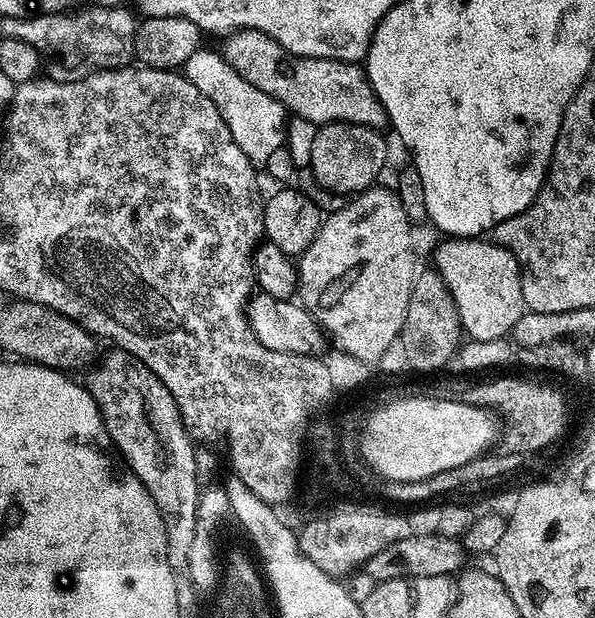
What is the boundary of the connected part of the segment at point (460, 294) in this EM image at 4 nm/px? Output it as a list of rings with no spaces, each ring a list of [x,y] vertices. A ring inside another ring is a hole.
[[[450,237],[437,250],[435,269],[449,287],[461,317],[461,329],[472,340],[499,340],[512,335],[516,321],[526,312],[521,287],[521,266],[517,258],[507,248],[492,240]]]

